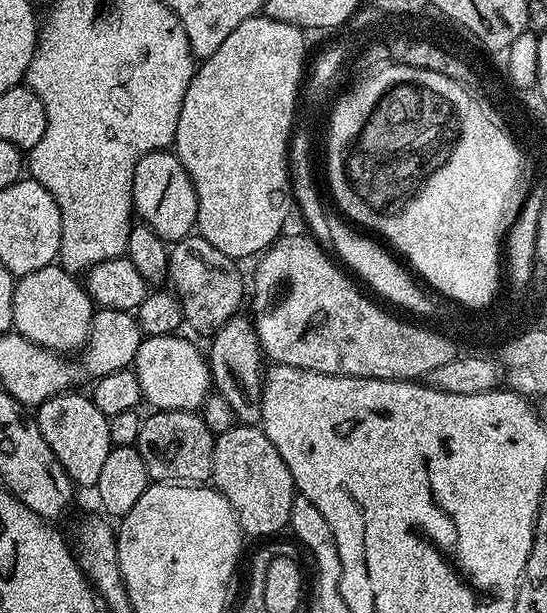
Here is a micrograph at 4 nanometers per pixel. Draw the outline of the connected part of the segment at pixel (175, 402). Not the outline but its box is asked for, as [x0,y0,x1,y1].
[131,334,213,411]

